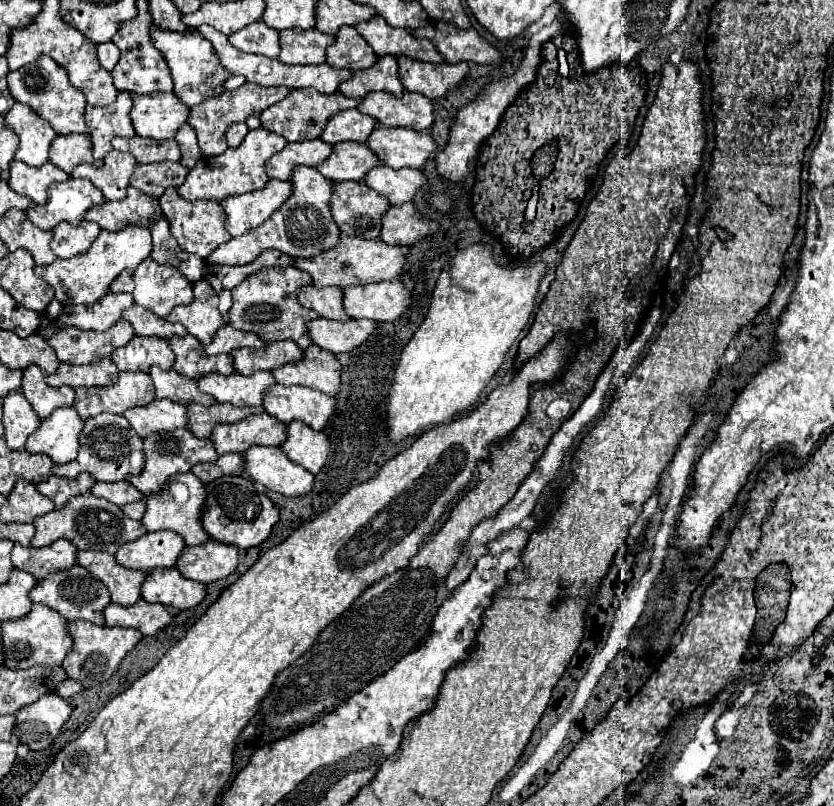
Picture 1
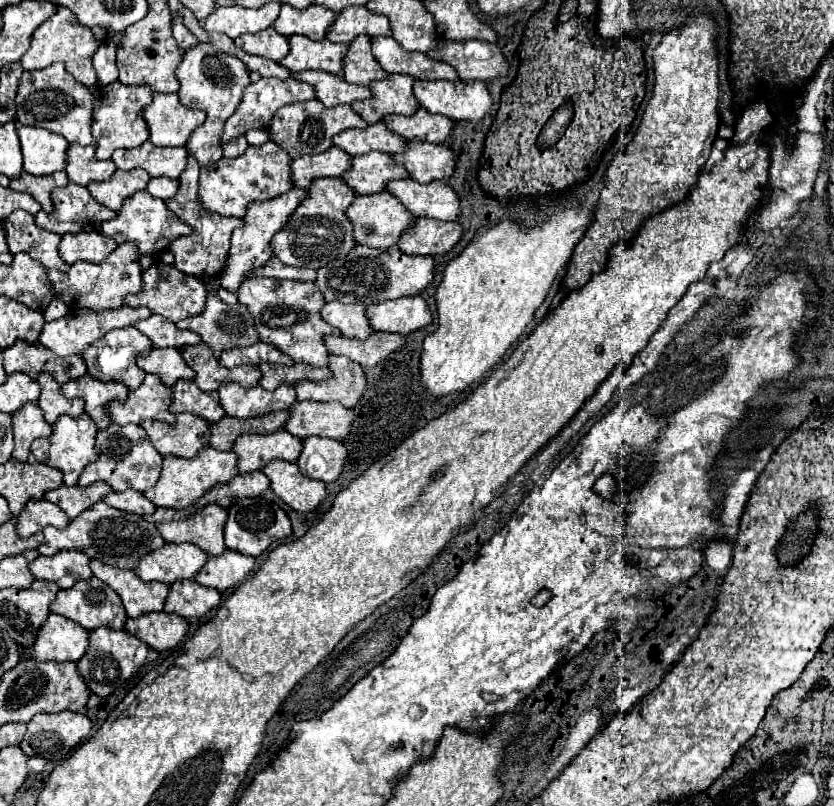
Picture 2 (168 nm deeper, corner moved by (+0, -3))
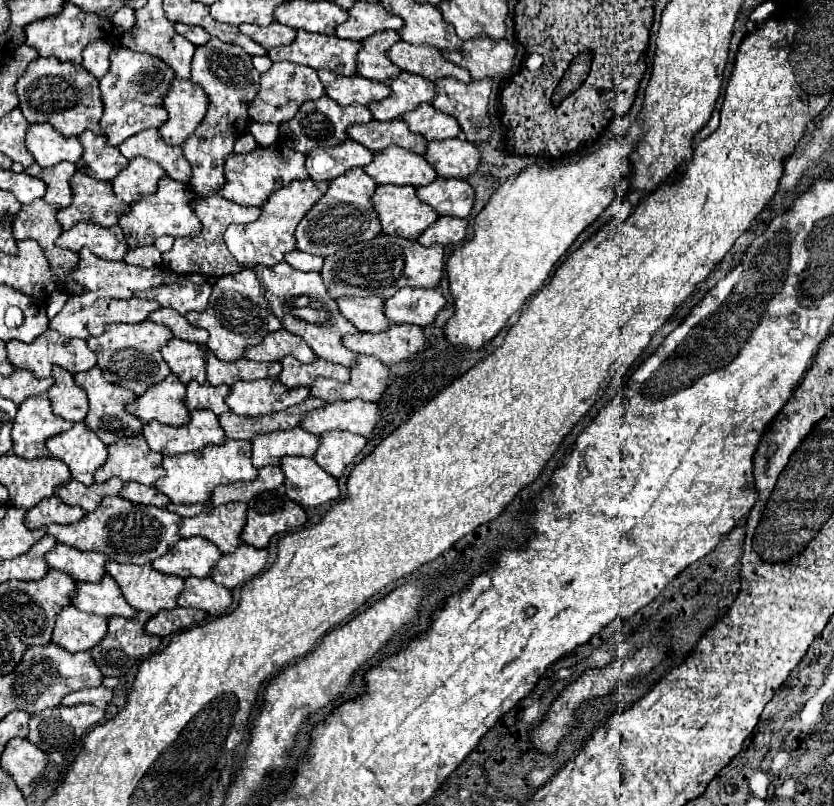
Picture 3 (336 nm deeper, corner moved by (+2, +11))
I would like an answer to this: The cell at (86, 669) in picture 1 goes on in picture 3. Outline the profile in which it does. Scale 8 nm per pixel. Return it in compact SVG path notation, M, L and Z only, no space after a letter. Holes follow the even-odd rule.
M138 612L130 620L120 618L120 616L112 616L108 620L108 632L106 632L104 640L90 650L92 658L96 660L96 666L102 670L104 676L124 676L132 666L146 660L150 654L154 654L160 648L162 640L158 636L146 634L146 630L144 630L144 624L148 620L150 620L150 616L142 614L142 612Z

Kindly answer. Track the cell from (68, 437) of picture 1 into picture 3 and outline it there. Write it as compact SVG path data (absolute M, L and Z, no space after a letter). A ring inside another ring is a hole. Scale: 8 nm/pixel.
M84 422L74 424L64 434L52 436L46 446L54 458L70 468L72 478L86 486L94 482L94 472L104 466L108 458L108 448L84 426Z

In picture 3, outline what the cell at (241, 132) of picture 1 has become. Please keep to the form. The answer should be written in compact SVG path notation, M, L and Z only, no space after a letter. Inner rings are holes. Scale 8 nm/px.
M244 134L242 138L238 138L236 140L236 146L234 146L234 150L240 154L246 154L246 152L250 152L250 150L254 150L258 144L256 144L256 140L254 140L254 136L252 134Z

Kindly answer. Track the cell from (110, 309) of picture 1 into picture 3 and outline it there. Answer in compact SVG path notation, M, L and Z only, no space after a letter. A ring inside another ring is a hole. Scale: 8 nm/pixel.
M84 292L80 296L70 296L64 304L64 308L50 320L50 330L56 330L68 338L92 338L100 336L108 324L138 324L148 318L150 312L160 310L158 302L154 300L140 300L140 298L130 298L130 300L114 300L114 298L96 298L94 292Z

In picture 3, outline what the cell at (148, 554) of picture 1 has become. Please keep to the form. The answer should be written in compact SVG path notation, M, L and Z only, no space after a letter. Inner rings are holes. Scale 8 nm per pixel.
M182 538L168 554L160 556L158 560L152 562L152 566L170 576L180 576L180 578L206 578L214 570L218 558L222 552L218 546L208 542L206 538Z

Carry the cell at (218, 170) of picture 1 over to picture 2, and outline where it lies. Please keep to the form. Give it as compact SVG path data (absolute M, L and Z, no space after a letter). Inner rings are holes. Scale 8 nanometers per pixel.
M272 140L262 146L248 146L248 150L238 158L220 158L216 164L208 164L208 168L202 168L200 172L200 204L204 204L208 212L242 218L252 200L268 200L292 188L290 160L288 152Z

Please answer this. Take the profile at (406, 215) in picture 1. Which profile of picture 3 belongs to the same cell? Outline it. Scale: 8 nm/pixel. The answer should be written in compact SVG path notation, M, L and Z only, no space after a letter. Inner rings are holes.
M440 216L436 224L432 224L420 238L418 242L422 246L434 246L434 244L458 244L464 240L468 234L468 220L466 218L450 218L450 216Z

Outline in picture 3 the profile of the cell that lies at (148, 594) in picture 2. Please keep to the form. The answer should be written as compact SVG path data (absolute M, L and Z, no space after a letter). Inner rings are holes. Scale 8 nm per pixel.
M108 562L106 572L118 582L124 598L136 610L158 614L160 610L172 610L178 606L178 594L184 580L178 576L158 574L152 564L118 564Z

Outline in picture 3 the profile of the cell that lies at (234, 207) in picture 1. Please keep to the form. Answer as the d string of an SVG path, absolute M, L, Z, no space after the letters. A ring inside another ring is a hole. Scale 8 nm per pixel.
M304 180L304 182L290 182L288 186L276 190L270 200L262 206L262 214L256 222L252 224L232 224L228 226L224 234L224 242L234 254L234 258L244 266L252 268L256 264L262 266L274 266L284 260L284 254L290 250L296 250L296 238L294 230L298 226L298 220L304 218L304 214L314 206L322 194L328 190L328 182L314 182L314 180Z

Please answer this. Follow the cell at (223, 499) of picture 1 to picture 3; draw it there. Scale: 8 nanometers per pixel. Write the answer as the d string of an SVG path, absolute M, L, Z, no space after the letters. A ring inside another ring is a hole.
M264 492L248 502L248 520L242 530L242 542L266 548L274 534L304 526L308 520L302 506L280 492Z

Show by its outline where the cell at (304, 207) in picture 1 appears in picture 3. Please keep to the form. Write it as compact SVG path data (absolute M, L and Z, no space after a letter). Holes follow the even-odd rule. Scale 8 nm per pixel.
M362 168L348 170L346 174L332 180L330 188L322 196L322 200L298 224L296 248L302 252L310 252L310 254L326 258L326 256L336 254L338 250L344 250L346 246L380 236L382 226L380 226L378 214L370 202L376 188L378 188L378 184L370 176L366 176L366 172Z

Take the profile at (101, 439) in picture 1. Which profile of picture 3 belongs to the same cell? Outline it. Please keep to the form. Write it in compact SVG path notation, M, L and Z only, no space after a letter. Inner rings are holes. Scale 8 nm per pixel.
M124 438L122 442L108 446L108 460L96 472L96 482L106 482L118 476L124 482L140 482L144 486L154 486L158 478L162 478L162 454L152 452L146 440L140 438Z

